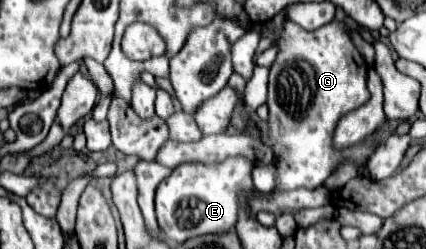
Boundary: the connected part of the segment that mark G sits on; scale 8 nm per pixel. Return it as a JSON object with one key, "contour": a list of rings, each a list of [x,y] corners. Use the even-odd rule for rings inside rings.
{"contour":[[[333,20],[317,30],[303,30],[293,22],[285,24],[285,30],[279,36],[279,54],[277,60],[271,66],[269,72],[269,98],[267,98],[267,106],[269,106],[269,118],[267,118],[267,146],[273,150],[277,162],[275,162],[275,180],[277,186],[273,192],[291,192],[297,188],[307,188],[307,190],[315,190],[325,186],[325,180],[331,176],[333,170],[337,170],[341,164],[351,162],[359,168],[367,166],[369,156],[373,156],[373,152],[385,142],[385,138],[391,136],[391,126],[389,120],[385,120],[385,124],[381,124],[377,128],[377,138],[375,140],[361,140],[349,148],[341,148],[337,150],[333,146],[333,134],[337,128],[337,122],[349,114],[355,108],[361,108],[367,100],[369,100],[369,90],[367,90],[367,64],[363,60],[363,56],[359,54],[359,50],[355,48],[347,26],[339,20]]]}

